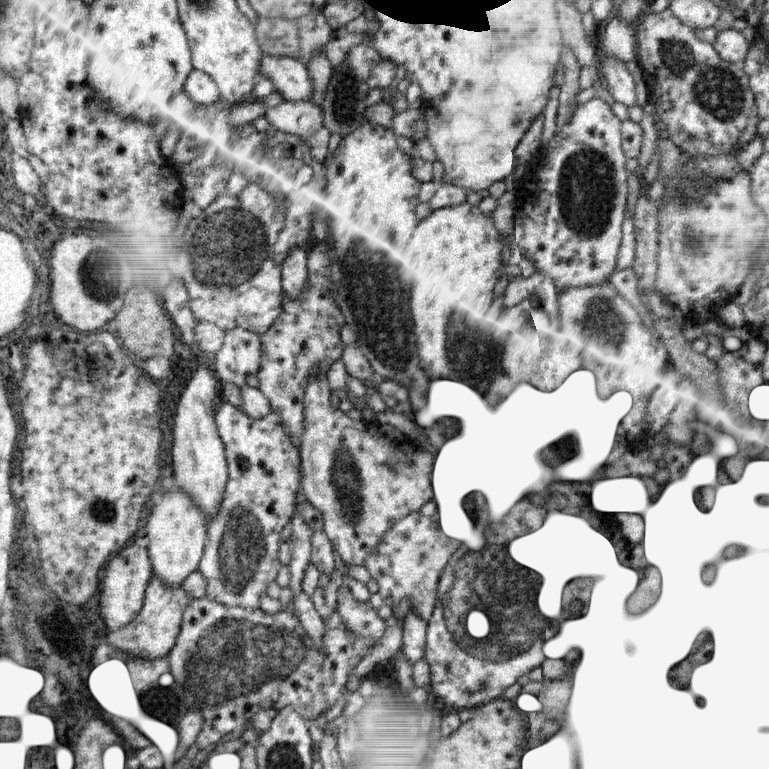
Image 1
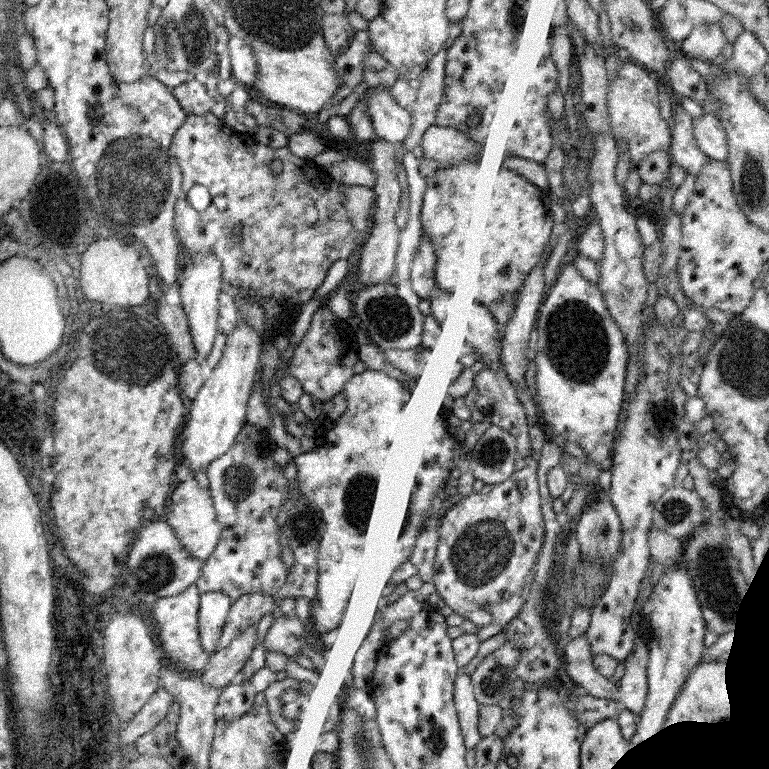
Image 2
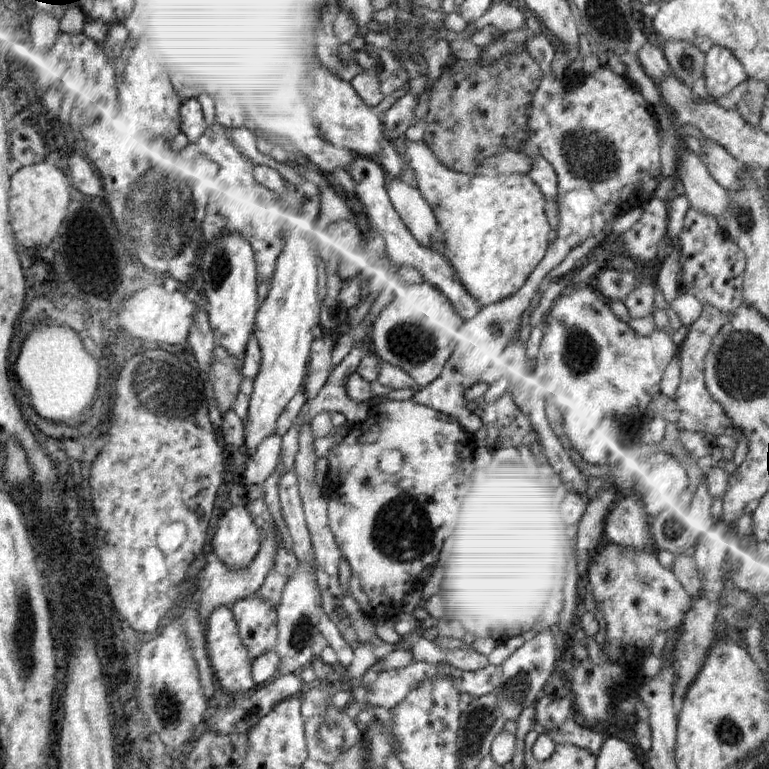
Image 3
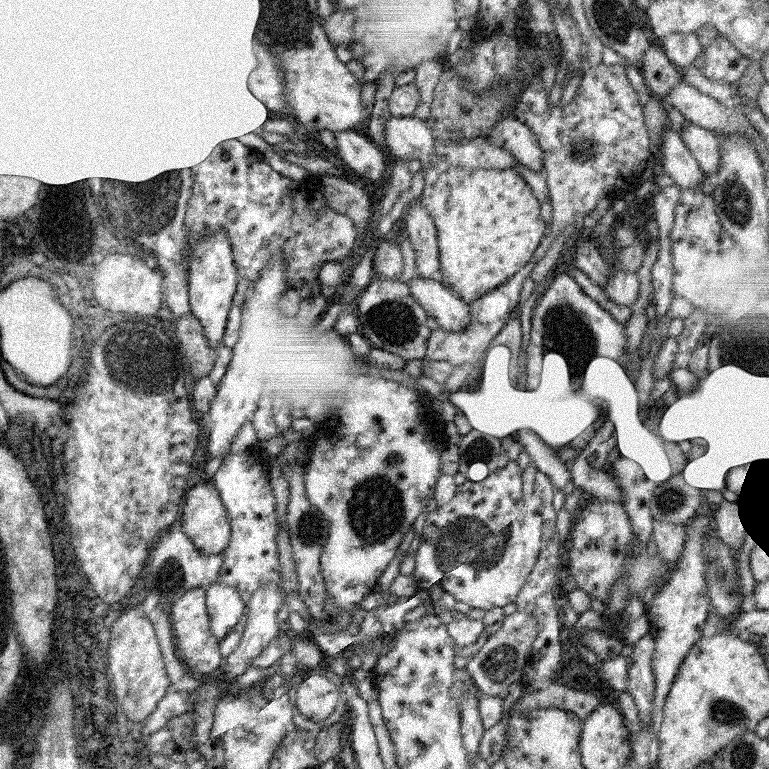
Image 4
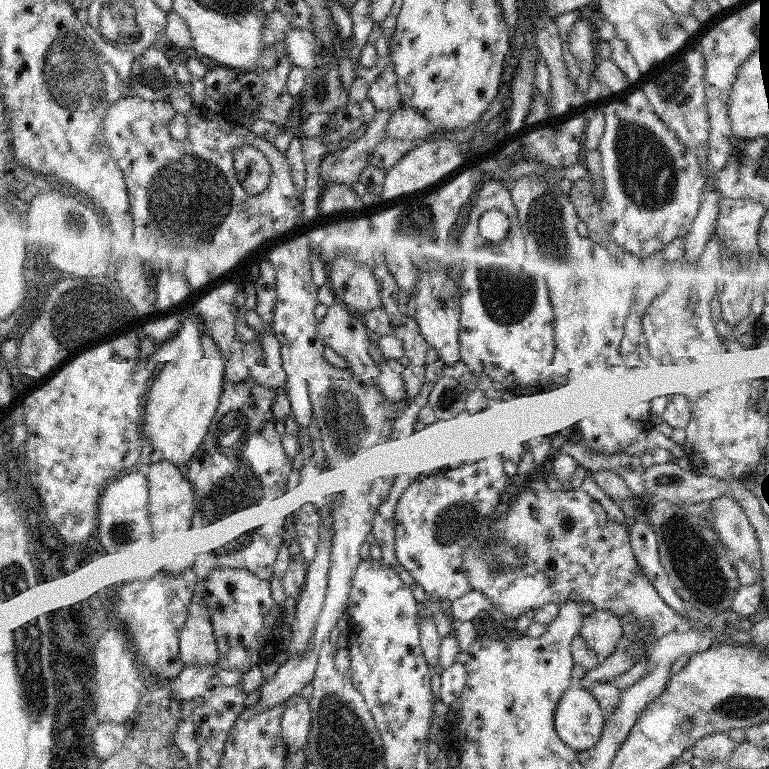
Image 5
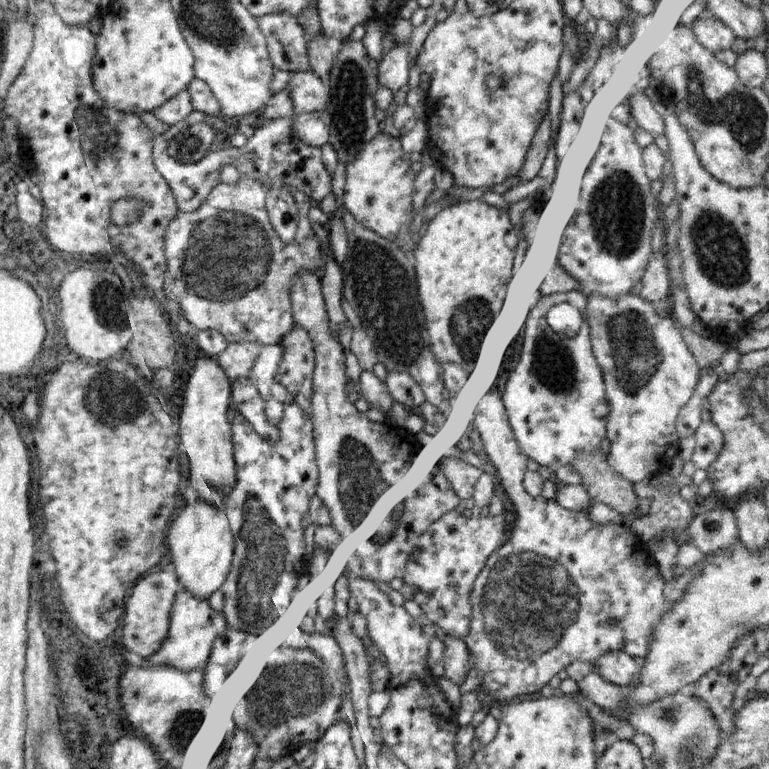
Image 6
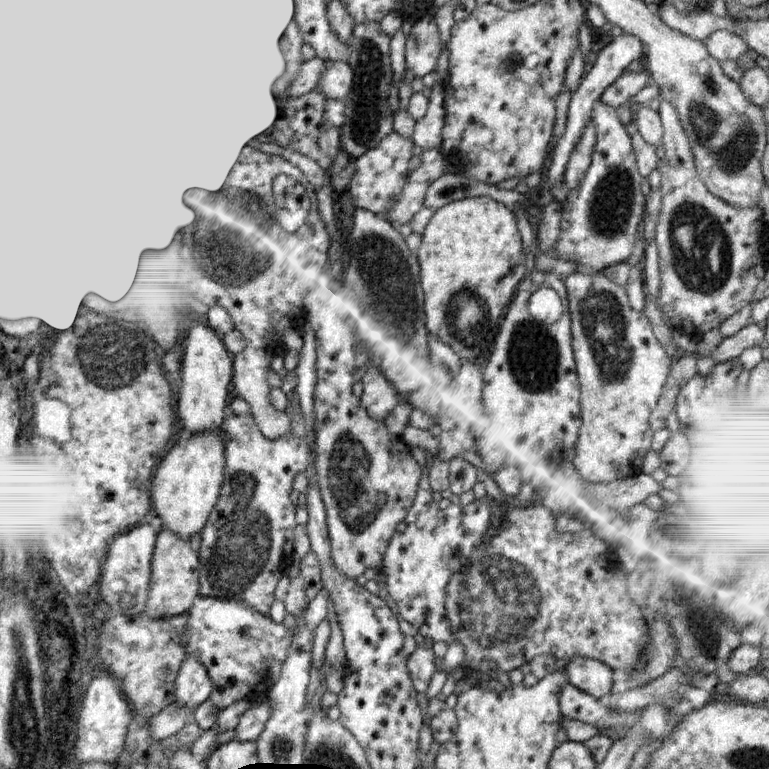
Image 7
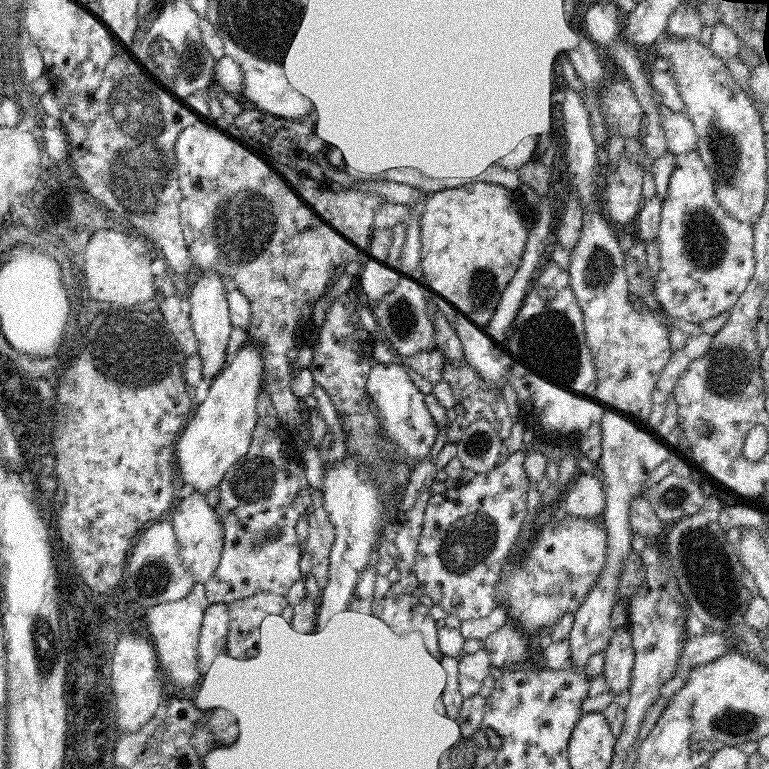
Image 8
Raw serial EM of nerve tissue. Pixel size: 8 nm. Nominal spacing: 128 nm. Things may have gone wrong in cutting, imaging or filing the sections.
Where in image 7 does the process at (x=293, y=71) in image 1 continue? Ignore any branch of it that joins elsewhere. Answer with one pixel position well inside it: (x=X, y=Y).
(x=336, y=80)

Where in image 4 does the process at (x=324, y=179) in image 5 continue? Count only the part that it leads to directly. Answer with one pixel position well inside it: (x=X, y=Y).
(x=226, y=175)

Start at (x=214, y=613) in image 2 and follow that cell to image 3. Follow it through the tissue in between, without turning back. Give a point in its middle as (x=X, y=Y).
(x=257, y=619)

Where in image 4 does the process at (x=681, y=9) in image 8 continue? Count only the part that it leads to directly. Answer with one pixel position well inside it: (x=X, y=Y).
(x=682, y=50)

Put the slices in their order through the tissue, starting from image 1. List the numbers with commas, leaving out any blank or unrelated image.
1, 6, 7, 5, 8, 2, 4, 3

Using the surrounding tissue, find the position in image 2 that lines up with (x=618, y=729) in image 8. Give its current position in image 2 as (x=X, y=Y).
(x=627, y=738)

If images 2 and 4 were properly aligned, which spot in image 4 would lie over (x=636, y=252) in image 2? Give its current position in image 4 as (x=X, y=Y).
(x=616, y=256)

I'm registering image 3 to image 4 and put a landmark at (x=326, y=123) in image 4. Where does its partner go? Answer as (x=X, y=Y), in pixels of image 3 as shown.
(x=324, y=141)

